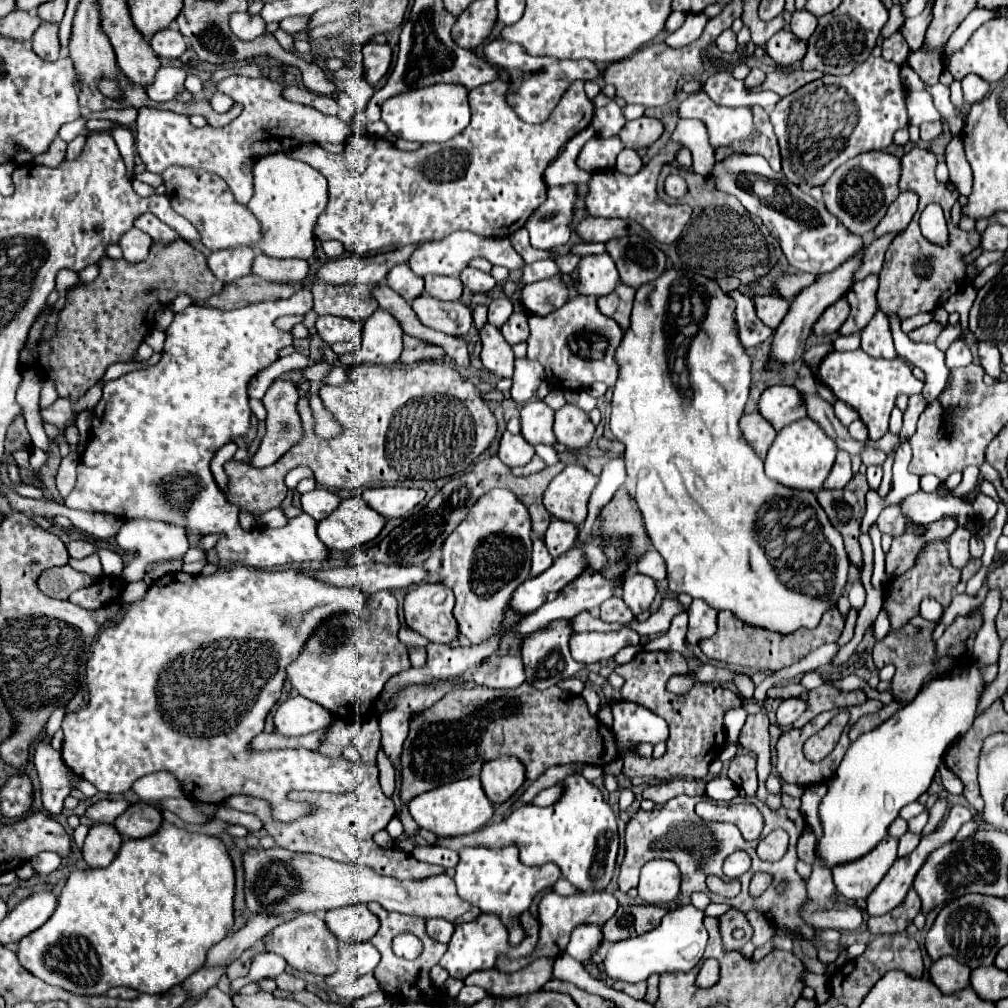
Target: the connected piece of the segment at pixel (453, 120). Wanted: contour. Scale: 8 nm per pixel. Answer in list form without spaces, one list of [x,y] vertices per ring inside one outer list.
[[[440,83],[428,85],[414,91],[400,93],[382,103],[382,121],[388,131],[400,139],[418,141],[418,143],[442,143],[456,137],[470,123],[470,105],[468,89],[460,83]]]

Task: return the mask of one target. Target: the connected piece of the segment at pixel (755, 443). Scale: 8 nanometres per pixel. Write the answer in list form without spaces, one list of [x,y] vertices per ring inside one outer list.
[[[750,413],[740,419],[740,429],[744,433],[744,439],[754,447],[756,455],[764,459],[776,437],[774,427],[760,413]]]

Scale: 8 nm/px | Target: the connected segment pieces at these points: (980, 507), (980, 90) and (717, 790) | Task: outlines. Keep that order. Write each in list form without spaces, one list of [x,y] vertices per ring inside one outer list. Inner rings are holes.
[[[976,493],[972,505],[976,509],[976,515],[982,521],[990,521],[998,510],[998,503],[994,499],[980,493]]]
[[[970,75],[962,79],[962,89],[964,89],[964,99],[966,103],[978,103],[986,97],[990,85],[986,81],[982,81],[978,75]]]
[[[718,775],[706,783],[706,795],[714,801],[732,801],[738,795],[738,789],[728,777]]]

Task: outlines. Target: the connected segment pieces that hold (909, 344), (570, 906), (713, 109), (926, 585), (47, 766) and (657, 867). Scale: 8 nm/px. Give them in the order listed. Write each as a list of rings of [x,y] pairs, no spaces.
[[[896,315],[889,317],[893,341],[896,343],[896,353],[906,359],[910,365],[924,369],[926,383],[924,383],[924,399],[932,403],[946,387],[946,379],[950,371],[944,365],[944,353],[936,349],[934,343],[916,343],[901,329],[901,323]]]
[[[554,891],[546,893],[538,905],[538,913],[540,913],[540,941],[538,941],[538,949],[534,951],[534,957],[528,957],[526,961],[510,961],[506,957],[502,957],[502,961],[498,961],[498,971],[504,973],[514,973],[518,969],[522,969],[526,963],[534,961],[536,957],[558,957],[566,951],[568,945],[568,935],[572,933],[572,929],[580,923],[592,921],[596,925],[604,925],[618,909],[618,901],[614,895],[610,893],[580,893],[580,895],[572,895],[572,897],[562,897]]]
[[[706,91],[690,93],[678,107],[678,119],[700,119],[708,129],[712,149],[728,147],[734,141],[756,137],[758,131],[752,121],[752,107],[722,107],[716,105]]]
[[[934,541],[934,545],[930,545],[930,549],[926,549],[926,553],[922,553],[922,557],[918,557],[918,565],[914,569],[910,569],[908,573],[896,577],[890,583],[890,593],[884,599],[884,609],[890,615],[892,629],[900,629],[914,615],[918,615],[918,607],[920,607],[920,601],[924,597],[934,597],[938,603],[950,605],[952,589],[958,581],[960,581],[960,571],[950,565],[946,543],[944,541]]]
[[[40,737],[34,749],[34,765],[42,783],[42,803],[44,811],[56,817],[62,811],[64,797],[70,795],[68,767],[62,761],[62,755],[50,747],[48,737]]]
[[[654,859],[642,867],[638,897],[644,903],[670,903],[680,893],[680,869],[666,859]]]

